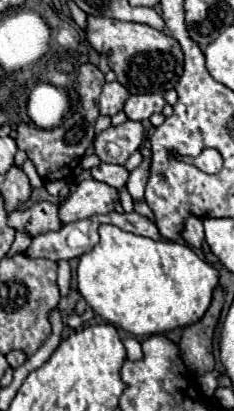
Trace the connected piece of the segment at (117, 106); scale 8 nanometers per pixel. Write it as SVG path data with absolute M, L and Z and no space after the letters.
M111 82L103 86L101 92L101 100L99 100L99 108L103 116L113 116L123 108L123 102L127 100L129 92L119 84L119 82Z

